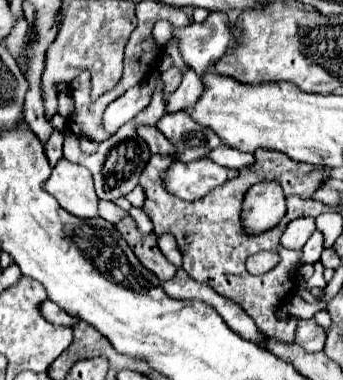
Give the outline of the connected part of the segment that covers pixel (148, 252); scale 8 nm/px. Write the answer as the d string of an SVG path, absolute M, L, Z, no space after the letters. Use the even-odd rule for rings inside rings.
M131 216L121 218L115 228L123 234L123 238L127 240L127 244L131 246L131 250L135 252L135 256L139 258L139 262L153 272L161 282L167 282L175 276L175 266L169 264L165 260L165 256L161 254L159 246L157 246L157 236L155 234L141 234L133 222Z

